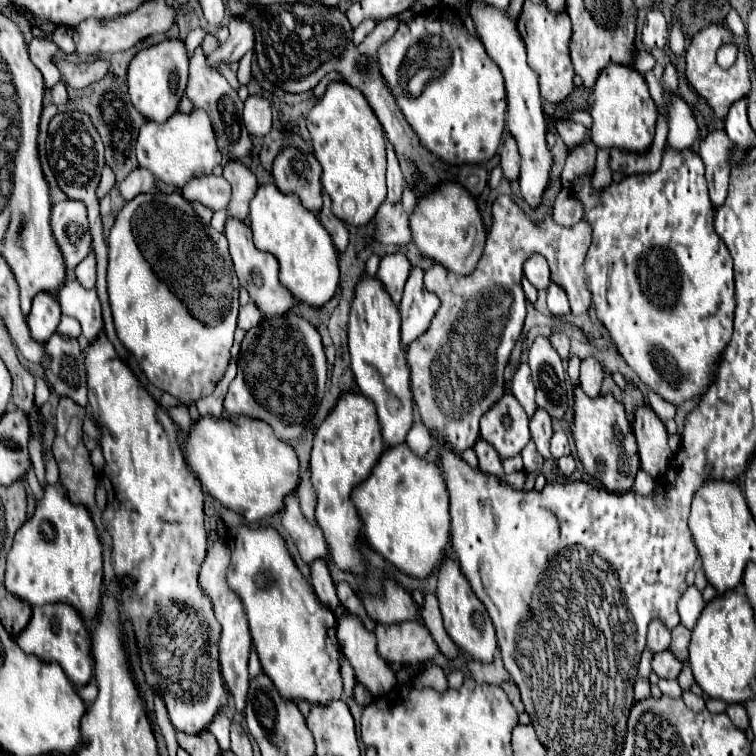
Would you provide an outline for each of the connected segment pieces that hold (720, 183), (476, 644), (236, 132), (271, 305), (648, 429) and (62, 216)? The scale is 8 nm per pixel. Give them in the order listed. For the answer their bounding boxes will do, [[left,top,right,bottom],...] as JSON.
[[698,131,736,207],[436,557,498,663],[186,47,252,159],[224,217,294,315],[634,407,672,479],[52,201,92,269]]

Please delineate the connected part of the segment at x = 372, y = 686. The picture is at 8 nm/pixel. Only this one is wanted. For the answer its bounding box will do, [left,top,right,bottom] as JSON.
[336,611,396,697]

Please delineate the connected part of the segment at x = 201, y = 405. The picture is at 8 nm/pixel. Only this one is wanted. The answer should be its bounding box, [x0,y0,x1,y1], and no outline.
[196,359,236,417]

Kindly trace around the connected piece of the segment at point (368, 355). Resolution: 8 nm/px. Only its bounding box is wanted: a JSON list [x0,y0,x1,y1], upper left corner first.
[348,275,414,447]

